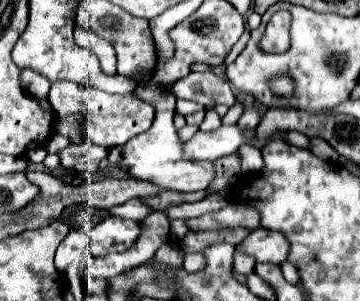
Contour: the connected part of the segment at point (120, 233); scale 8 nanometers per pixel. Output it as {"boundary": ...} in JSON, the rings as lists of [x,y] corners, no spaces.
{"boundary":[[[107,218],[89,232],[89,246],[93,256],[105,256],[109,252],[125,252],[139,238],[141,226],[133,220]]]}

